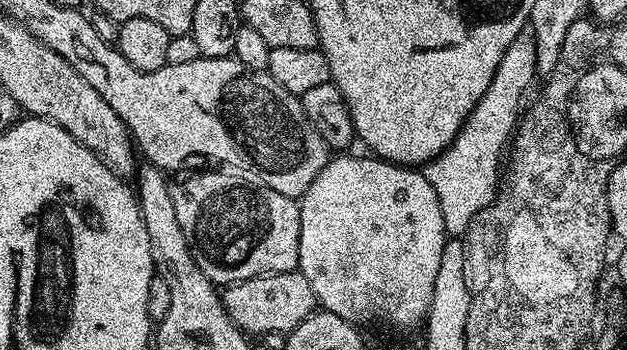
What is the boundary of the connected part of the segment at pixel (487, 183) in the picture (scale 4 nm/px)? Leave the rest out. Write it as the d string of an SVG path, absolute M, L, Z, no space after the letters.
M528 24L521 28L521 32L517 32L517 36L513 36L509 48L505 48L505 56L501 58L501 64L497 66L497 72L493 74L485 96L463 121L459 135L451 141L446 150L442 150L432 162L422 167L421 173L427 177L429 184L433 184L433 192L437 192L448 235L466 235L471 221L489 203L495 201L501 185L501 163L525 106L523 97L526 96L527 89L534 84L538 74L537 36L533 36L533 28Z

